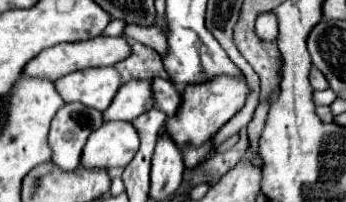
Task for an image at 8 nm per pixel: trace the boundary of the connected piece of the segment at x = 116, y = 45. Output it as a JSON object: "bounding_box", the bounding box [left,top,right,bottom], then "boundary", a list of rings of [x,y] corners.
{"bounding_box":[22,37,128,81],"boundary":[[[96,37],[96,39],[88,39],[88,41],[76,41],[76,43],[64,43],[64,45],[54,45],[44,49],[42,53],[38,53],[34,59],[30,59],[22,71],[22,75],[26,77],[40,77],[40,79],[48,79],[48,81],[56,81],[68,73],[80,71],[80,69],[88,69],[88,67],[104,67],[104,65],[112,65],[118,63],[120,59],[128,57],[128,43],[122,37]]]}

